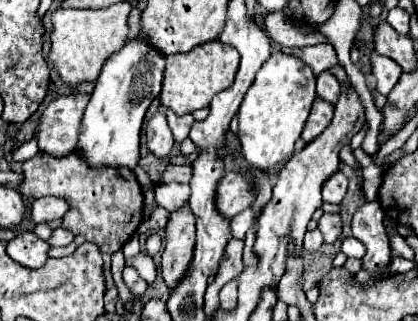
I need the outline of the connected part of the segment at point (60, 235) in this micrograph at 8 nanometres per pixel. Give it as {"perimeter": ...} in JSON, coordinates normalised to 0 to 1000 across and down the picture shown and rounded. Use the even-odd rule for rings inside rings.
{"perimeter":[[[141,707],[141,713],[132,713],[132,720],[127,720],[127,732],[117,738],[117,751],[112,751],[112,757],[117,757],[117,763],[127,763],[127,769],[156,769],[156,763],[165,763],[165,757],[175,751],[175,738],[179,738],[175,726],[160,726],[156,713],[146,713],[146,707]]]}

